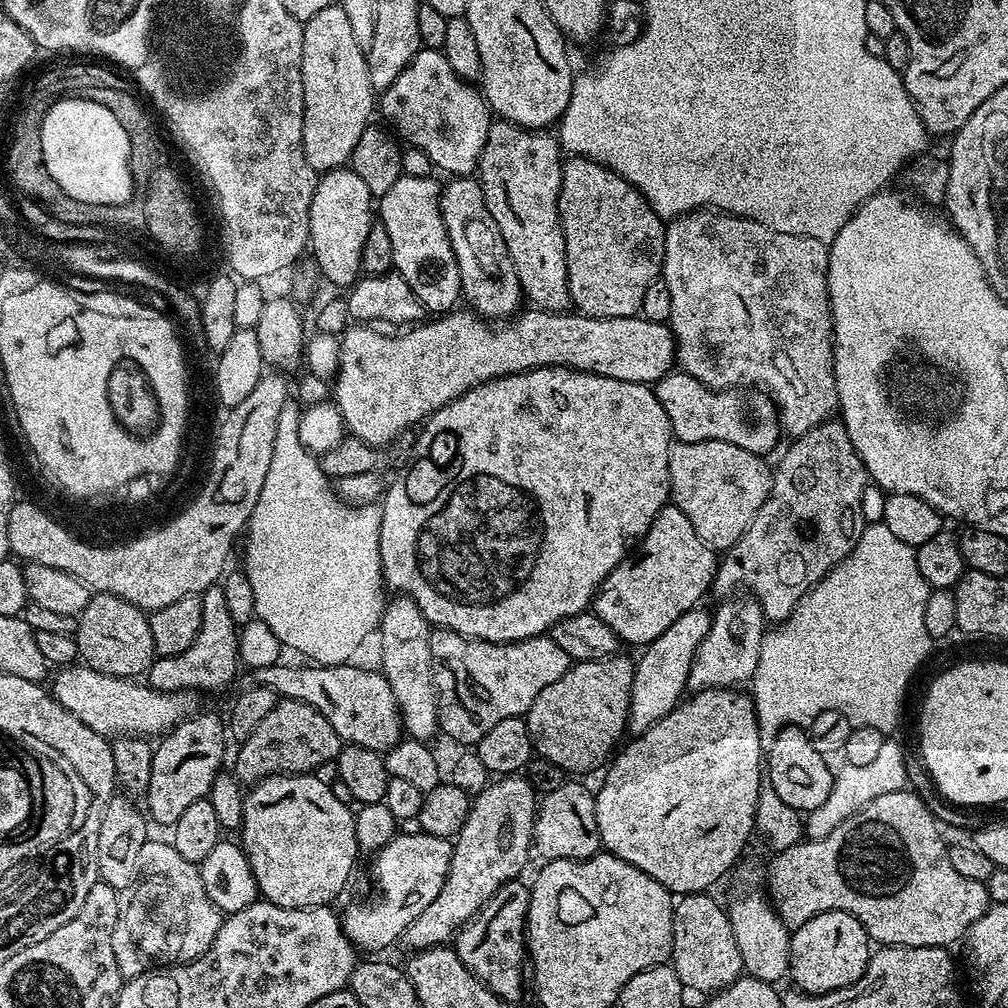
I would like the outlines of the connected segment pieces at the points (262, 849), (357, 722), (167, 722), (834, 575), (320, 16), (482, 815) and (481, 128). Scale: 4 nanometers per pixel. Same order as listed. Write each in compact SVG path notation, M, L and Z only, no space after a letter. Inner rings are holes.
M301 774L299 776L268 776L264 780L251 785L247 789L244 798L244 813L238 829L239 843L244 849L246 858L250 862L250 870L254 870L254 878L258 882L258 890L263 899L271 904L277 904L283 908L323 908L331 905L332 899L343 890L352 876L352 867L356 864L358 849L356 847L356 817L353 809L348 809L338 797L332 793L332 788L324 780L319 780L316 774Z
M279 662L268 668L251 669L252 678L250 680L252 684L266 684L269 688L273 688L277 697L286 700L301 700L314 706L314 710L318 710L318 714L322 714L322 718L326 718L326 722L334 726L334 730L340 735L345 745L369 748L383 754L400 741L402 738L400 707L394 698L394 690L390 690L390 682L386 682L383 672L379 670L371 672L368 668L359 668L356 662L304 667L308 668L299 668L296 664Z
M83 664L65 665L57 672L50 686L55 699L105 738L159 737L188 719L198 708L195 692L159 692L139 679L102 674Z
M882 522L868 524L864 533L858 538L854 550L836 567L831 568L814 587L798 602L798 606L787 618L779 621L773 630L765 631L762 650L758 654L758 666L754 670L750 681L750 695L756 707L756 717L759 722L759 738L761 747L767 748L772 744L776 734L783 728L803 727L807 728L822 714L822 710L838 710L846 714L846 718L853 728L869 726L879 732L890 734L900 720L900 707L904 704L904 691L912 680L912 675L920 668L920 663L928 656L928 651L934 647L934 641L926 630L926 598L929 594L929 586L926 578L918 574L918 562L916 561L916 548L911 544L902 542Z
M336 2L330 6L326 6L326 10L318 10L318 14L314 14L314 18L303 21L304 37L302 38L302 86L304 87L304 121L302 122L302 146L306 154L306 162L310 162L310 166L314 166L317 174L323 174L334 170L335 168L345 167L351 158L351 152L358 143L358 138L362 137L362 132L370 127L368 120L374 116L374 89L370 82L370 74L366 66L366 58L364 52L358 46L358 38L354 38L354 29L350 26L350 18L346 18L346 10Z
M513 774L503 778L496 778L488 786L474 796L470 810L466 814L466 822L462 830L454 837L452 845L452 857L450 858L450 870L442 882L442 890L438 890L438 898L406 926L402 937L402 944L408 950L421 948L439 948L447 945L455 937L456 933L484 907L487 900L508 880L517 879L520 871L528 864L528 852L533 851L534 841L532 828L536 825L536 810L538 807L538 793L532 784L520 774Z
M421 47L415 58L404 67L402 74L394 78L389 88L383 89L378 100L378 112L385 116L396 127L395 135L411 147L422 150L430 158L430 162L437 169L449 172L449 177L472 176L477 171L482 146L486 146L486 134L490 130L494 119L488 107L483 91L475 83L463 80L446 62L443 51L434 48Z

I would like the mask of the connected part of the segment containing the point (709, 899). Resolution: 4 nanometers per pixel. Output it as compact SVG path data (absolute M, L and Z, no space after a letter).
M690 892L675 901L672 910L672 958L671 967L675 968L678 978L685 989L711 994L729 988L744 972L742 954L738 954L738 941L734 939L734 926L730 926L725 905L719 904L708 892Z

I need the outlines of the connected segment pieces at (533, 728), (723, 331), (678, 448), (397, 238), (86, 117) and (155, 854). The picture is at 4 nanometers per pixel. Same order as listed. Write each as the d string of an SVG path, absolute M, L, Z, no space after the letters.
M617 654L601 660L573 663L566 674L558 678L558 682L550 682L550 686L546 686L546 690L542 690L538 698L534 698L526 714L535 755L554 762L554 766L558 766L566 774L592 772L600 763L603 765L617 751L621 743L620 735L625 735L635 669L636 665L631 659L628 661L624 654Z
M709 207L694 212L686 212L667 221L664 230L664 267L662 279L670 290L670 327L672 337L676 340L676 364L685 372L689 372L698 382L708 388L733 389L736 384L752 384L760 382L776 395L775 405L778 407L778 418L783 429L791 433L791 437L806 434L814 426L823 424L837 411L840 399L834 378L834 354L832 353L832 300L828 296L828 250L829 245L818 238L799 236L798 234L782 234L778 230L770 230L762 226L762 222L751 220L745 216L733 216L730 212L721 212Z
M721 440L673 443L668 456L671 503L694 526L694 534L713 550L727 550L742 538L772 489L773 469L763 455Z
M400 175L398 180L394 182L394 186L387 190L384 196L379 197L378 219L385 223L386 231L390 236L395 271L399 272L402 278L406 278L410 290L414 290L414 294L418 294L418 298L429 313L447 314L457 307L456 299L459 301L462 293L458 262L440 213L442 188L439 183L436 185L434 181L432 176Z
M60 98L47 105L41 122L41 154L43 164L54 182L70 198L78 202L121 205L132 198L132 174L130 160L130 138L125 136L122 125L106 106L83 98Z
M149 838L138 853L138 866L140 870L136 873L136 880L120 892L118 922L112 935L114 962L118 962L118 970L124 978L140 976L143 972L151 972L153 968L189 964L191 960L197 960L214 942L222 919L222 913L214 906L214 902L206 898L199 867L186 862L186 858L182 858L182 854L178 854L178 850L174 850L167 839Z

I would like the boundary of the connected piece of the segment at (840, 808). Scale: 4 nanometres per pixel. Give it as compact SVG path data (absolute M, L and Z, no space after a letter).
M886 738L882 742L881 752L873 761L866 766L850 766L844 764L835 773L832 781L832 789L826 802L818 806L814 811L806 816L806 836L809 840L817 840L826 834L830 834L843 820L850 818L856 812L860 812L874 798L882 794L894 794L905 791L908 780L908 764L904 761L904 752L900 749L900 744L894 738Z

